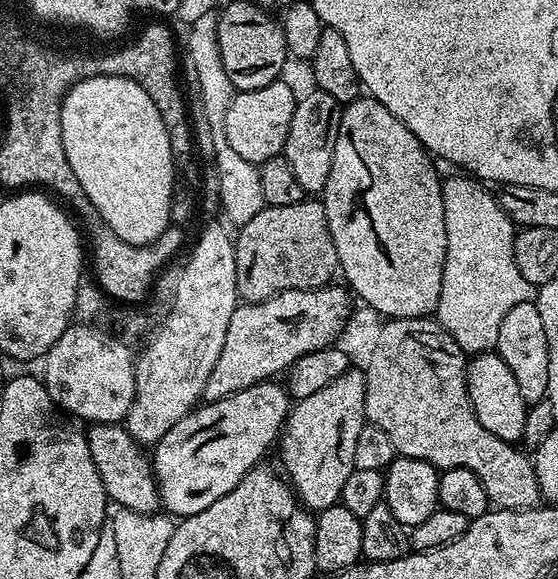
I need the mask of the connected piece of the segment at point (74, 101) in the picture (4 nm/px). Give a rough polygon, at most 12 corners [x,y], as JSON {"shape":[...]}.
{"shape":[[141,84],[63,97],[69,168],[106,226],[148,246],[172,225],[177,169]]}

